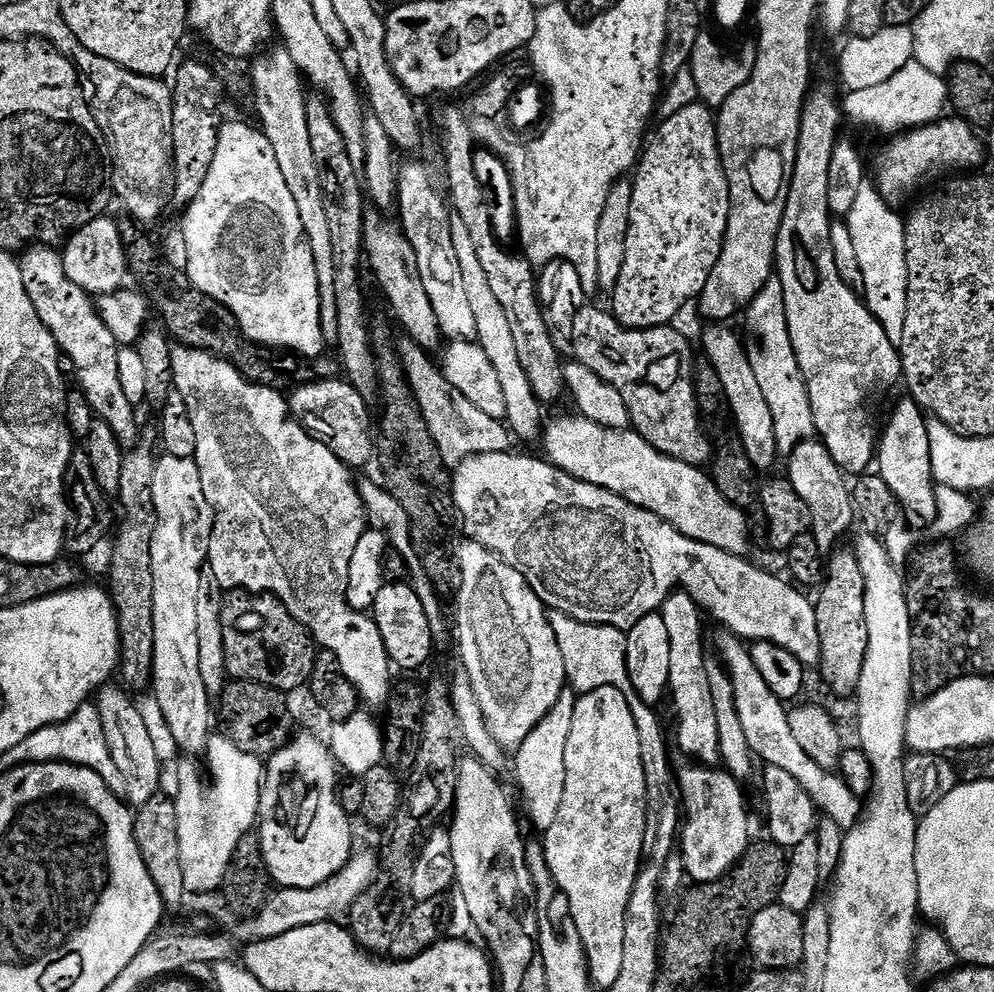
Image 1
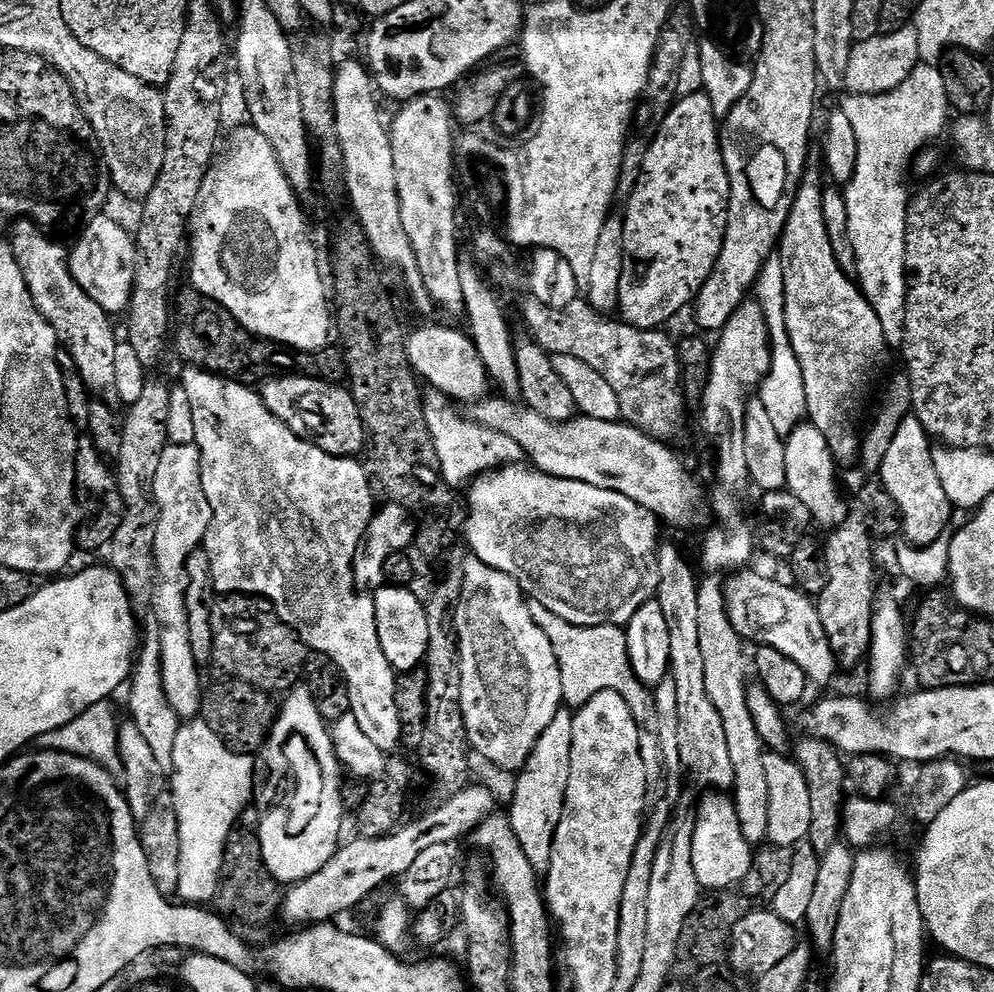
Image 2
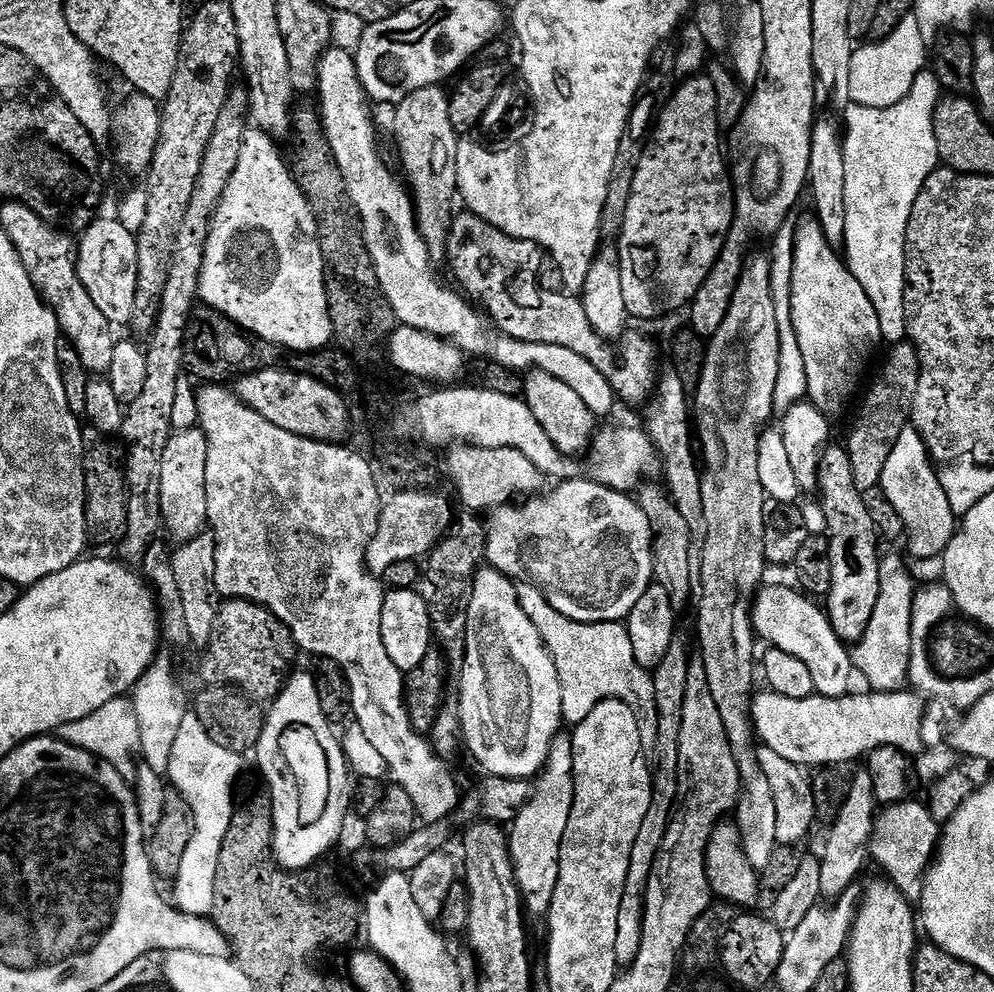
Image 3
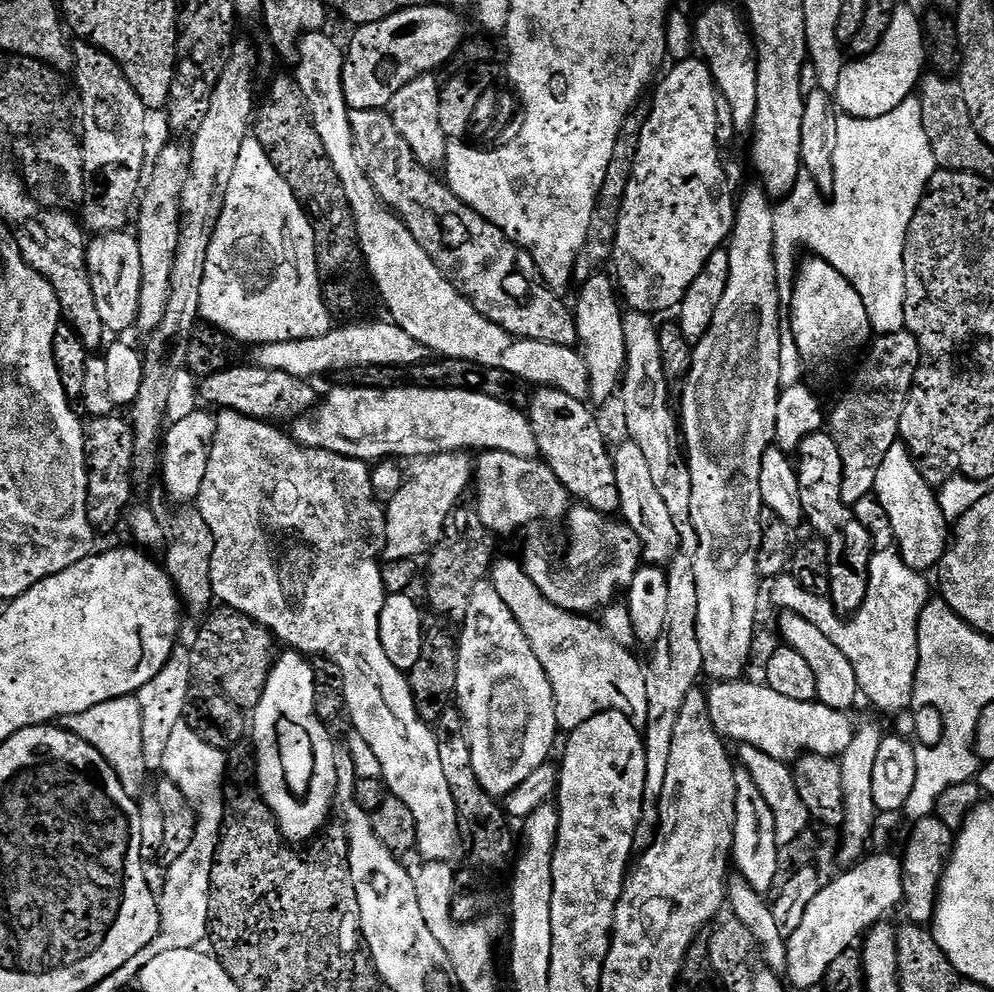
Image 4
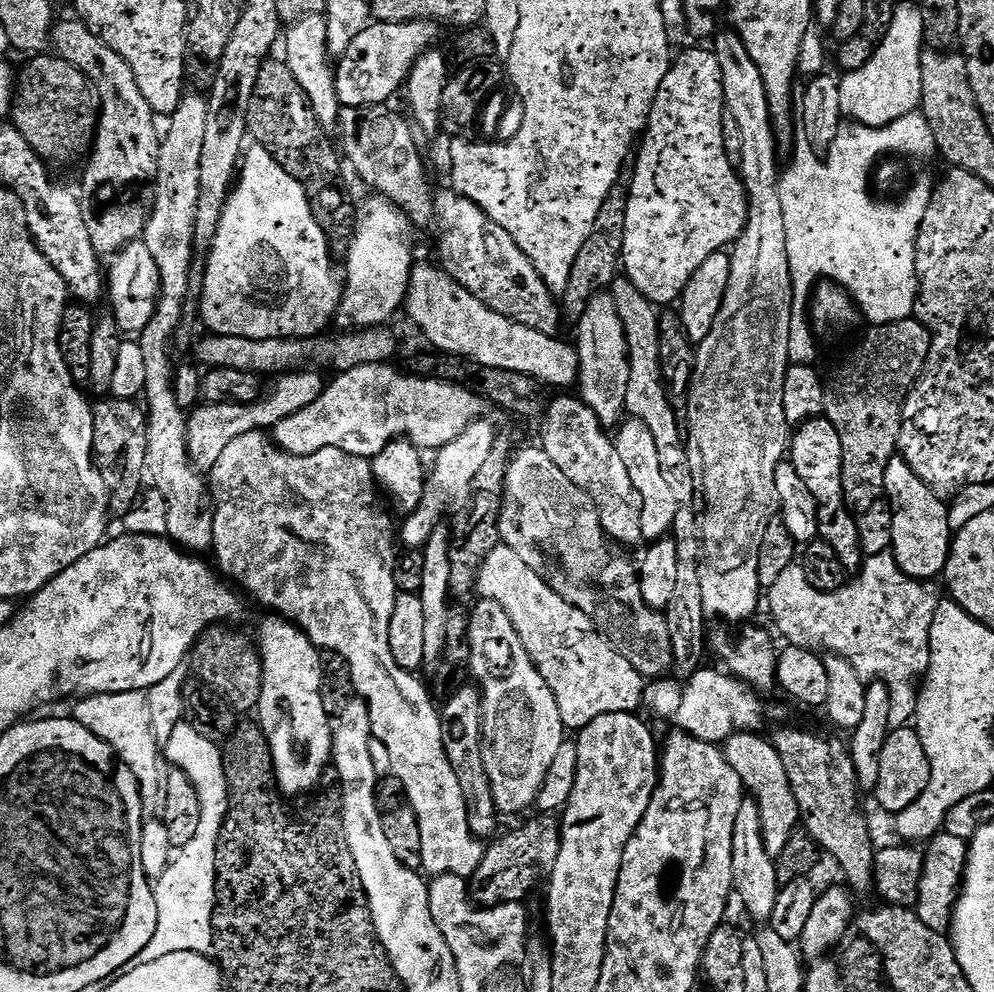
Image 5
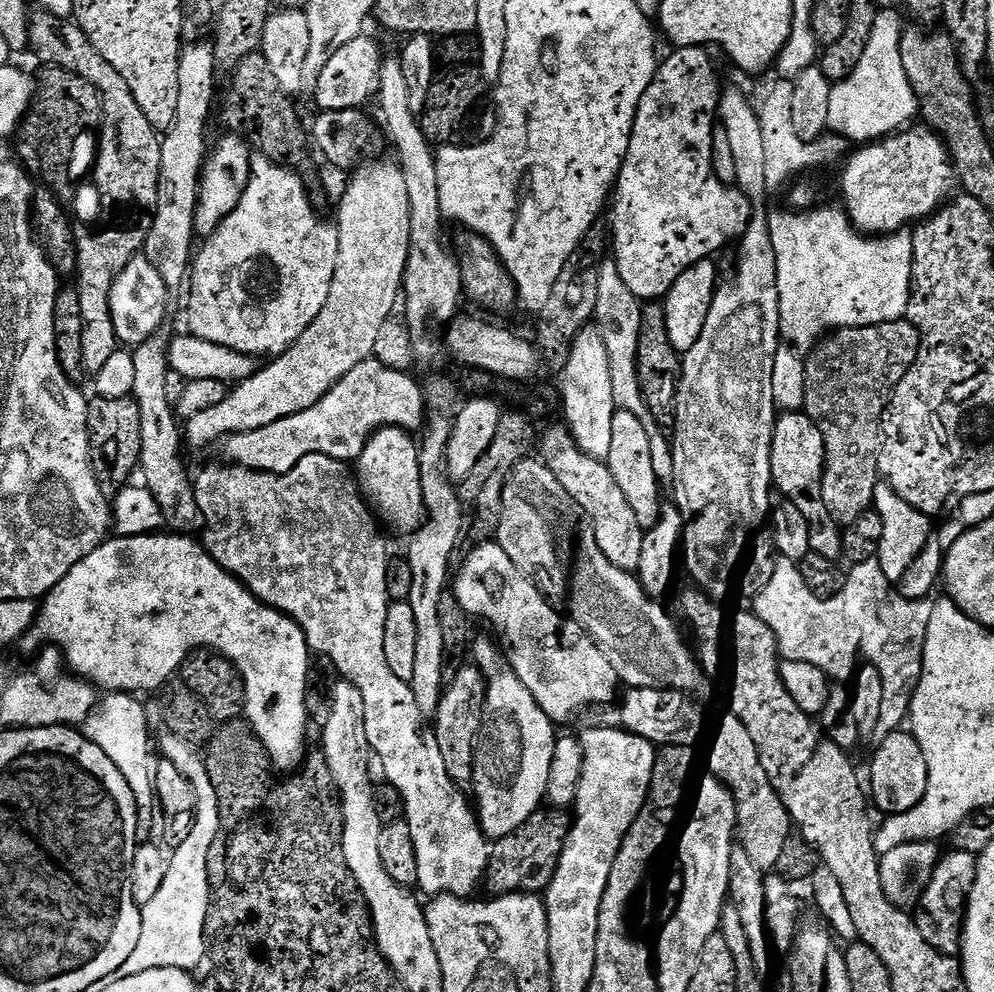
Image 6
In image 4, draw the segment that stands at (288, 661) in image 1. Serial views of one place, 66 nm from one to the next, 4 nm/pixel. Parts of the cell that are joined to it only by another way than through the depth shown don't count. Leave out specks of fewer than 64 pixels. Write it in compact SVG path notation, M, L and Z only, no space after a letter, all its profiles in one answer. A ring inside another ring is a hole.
M227 606L219 610L221 612L213 611L203 621L205 624L201 626L196 641L191 641L195 679L205 685L215 686L230 702L242 709L259 709L264 687L278 659L277 641L257 620L243 616L241 612Z

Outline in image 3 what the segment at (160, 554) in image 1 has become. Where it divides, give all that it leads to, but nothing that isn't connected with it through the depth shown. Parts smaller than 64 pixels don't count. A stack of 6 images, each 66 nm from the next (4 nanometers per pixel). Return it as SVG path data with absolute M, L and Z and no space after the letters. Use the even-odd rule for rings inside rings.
M199 427L185 432L176 432L162 454L162 502L160 519L165 533L176 539L176 542L193 540L205 529L208 522L206 506L206 458L208 443L206 433Z

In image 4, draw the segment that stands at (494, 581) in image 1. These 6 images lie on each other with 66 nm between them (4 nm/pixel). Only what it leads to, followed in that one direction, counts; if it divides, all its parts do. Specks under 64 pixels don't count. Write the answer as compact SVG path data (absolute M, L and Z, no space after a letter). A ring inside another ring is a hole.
M491 582L479 584L470 598L470 610L458 632L460 658L456 700L458 710L468 723L468 737L472 743L472 761L478 780L490 795L505 798L543 764L549 763L552 747L556 744L556 703L550 678L538 662L522 626L515 620L510 607L502 600Z

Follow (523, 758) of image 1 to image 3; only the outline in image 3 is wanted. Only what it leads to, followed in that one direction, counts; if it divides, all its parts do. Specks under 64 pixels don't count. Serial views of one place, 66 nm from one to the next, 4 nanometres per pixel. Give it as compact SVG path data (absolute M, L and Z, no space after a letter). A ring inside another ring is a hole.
M558 734L552 739L548 761L544 763L531 789L531 796L510 824L508 849L512 855L516 884L520 887L524 911L529 917L547 917L550 902L554 902L554 886L558 884L562 838L572 809L573 768L572 737L568 734Z

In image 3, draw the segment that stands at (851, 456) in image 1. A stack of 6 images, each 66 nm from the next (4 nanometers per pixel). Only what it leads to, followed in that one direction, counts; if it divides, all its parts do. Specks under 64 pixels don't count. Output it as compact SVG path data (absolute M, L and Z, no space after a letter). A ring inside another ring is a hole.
M804 220L794 231L790 310L806 366L807 399L822 415L835 418L847 410L852 395L861 391L860 379L882 339L880 323L874 302L866 298L862 282L848 269L841 253L830 247L819 220Z

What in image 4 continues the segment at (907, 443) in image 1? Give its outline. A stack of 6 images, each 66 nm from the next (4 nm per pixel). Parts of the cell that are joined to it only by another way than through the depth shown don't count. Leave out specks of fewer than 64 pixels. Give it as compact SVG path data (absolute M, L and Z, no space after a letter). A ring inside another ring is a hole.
M898 442L890 446L886 462L882 462L882 470L878 470L875 495L879 496L890 518L892 536L905 564L924 574L927 568L935 564L937 567L943 561L950 547L950 522L944 517L937 493L928 485L919 467L917 457L912 455L907 444Z

